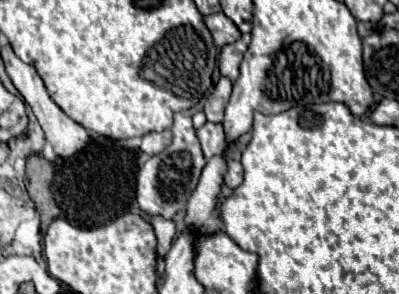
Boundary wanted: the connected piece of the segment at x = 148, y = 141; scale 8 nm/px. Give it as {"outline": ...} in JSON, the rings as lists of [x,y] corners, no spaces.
{"outline":[[[162,131],[162,133],[148,133],[142,137],[142,145],[140,149],[148,155],[158,155],[160,151],[164,151],[168,147],[168,143],[172,143],[172,133],[170,131]]]}

